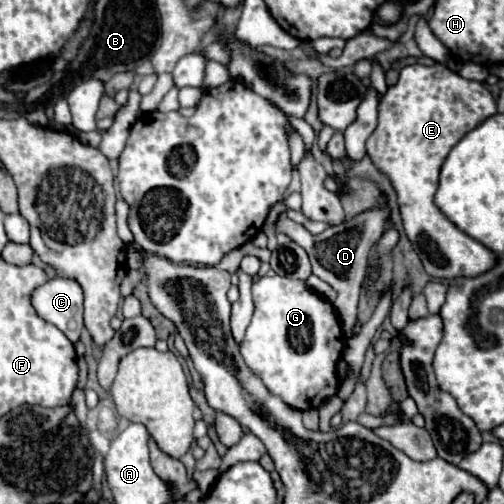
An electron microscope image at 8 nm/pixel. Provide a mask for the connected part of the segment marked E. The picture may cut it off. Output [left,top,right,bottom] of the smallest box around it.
[366,63,496,279]

